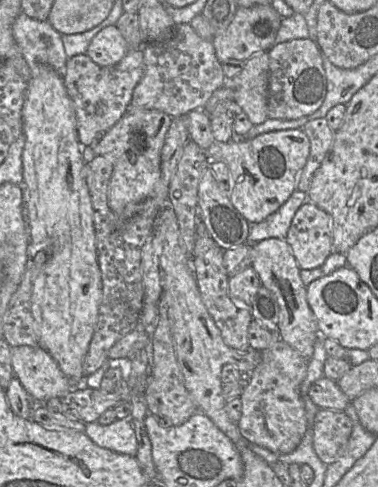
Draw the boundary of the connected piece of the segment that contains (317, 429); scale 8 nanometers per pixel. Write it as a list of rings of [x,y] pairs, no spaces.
[[[319,409],[313,423],[313,448],[326,465],[346,452],[353,424],[344,411]]]

